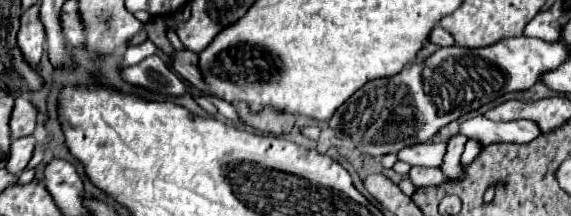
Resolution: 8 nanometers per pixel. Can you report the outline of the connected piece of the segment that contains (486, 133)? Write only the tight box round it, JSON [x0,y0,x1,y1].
[460,115,536,145]

